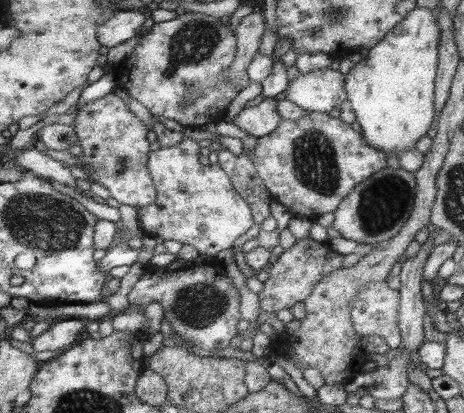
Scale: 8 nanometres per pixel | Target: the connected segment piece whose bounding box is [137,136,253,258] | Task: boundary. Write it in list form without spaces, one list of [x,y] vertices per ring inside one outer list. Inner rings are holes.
[[[183,136],[181,142],[153,150],[149,156],[147,170],[151,170],[151,176],[155,178],[159,198],[155,204],[137,208],[137,224],[145,236],[177,240],[193,246],[199,256],[215,258],[229,250],[229,246],[233,246],[233,242],[253,224],[249,204],[235,192],[231,178],[227,178],[217,164],[199,164],[199,142]]]

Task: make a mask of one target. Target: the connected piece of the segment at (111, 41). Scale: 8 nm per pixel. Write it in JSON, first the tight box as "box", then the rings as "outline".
{"box":[99,12,143,50],"outline":[[[115,12],[115,16],[111,16],[111,20],[103,24],[103,28],[99,28],[99,40],[105,50],[115,48],[133,38],[135,32],[143,26],[143,22],[143,14],[139,12]]]}

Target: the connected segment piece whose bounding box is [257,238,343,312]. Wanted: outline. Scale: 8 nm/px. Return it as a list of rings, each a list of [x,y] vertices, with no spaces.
[[[311,238],[295,242],[277,258],[277,262],[271,262],[269,278],[263,282],[263,292],[257,294],[259,306],[263,308],[263,312],[277,312],[281,308],[289,308],[295,302],[303,302],[323,276],[341,268],[341,258],[343,254],[333,252],[325,242],[315,242]]]

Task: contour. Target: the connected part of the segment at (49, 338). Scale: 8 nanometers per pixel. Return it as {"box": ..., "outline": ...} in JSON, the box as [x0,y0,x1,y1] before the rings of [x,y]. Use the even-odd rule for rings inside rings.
{"box":[31,318,83,352],"outline":[[[67,318],[63,322],[55,322],[51,324],[49,330],[45,330],[41,336],[31,340],[31,346],[35,352],[53,352],[53,350],[61,350],[65,346],[71,346],[77,338],[77,334],[83,328],[83,320],[75,320],[75,318]]]}

